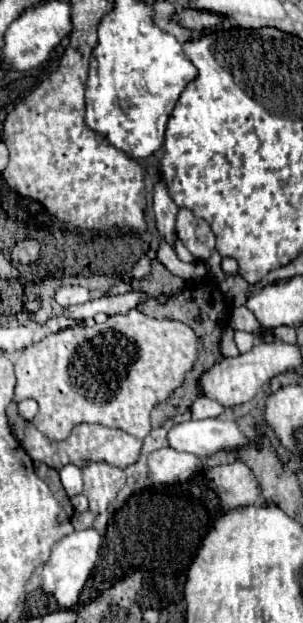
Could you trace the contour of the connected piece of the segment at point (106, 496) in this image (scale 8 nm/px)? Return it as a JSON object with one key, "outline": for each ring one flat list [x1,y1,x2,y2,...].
{"outline":[[93,462,81,468,83,470,83,494,89,498,89,510,83,513,75,513,71,518,76,530,82,529,83,523,92,523,95,517,107,510,107,506,115,500,119,490,125,486,127,476,121,468,105,464,105,462]]}

